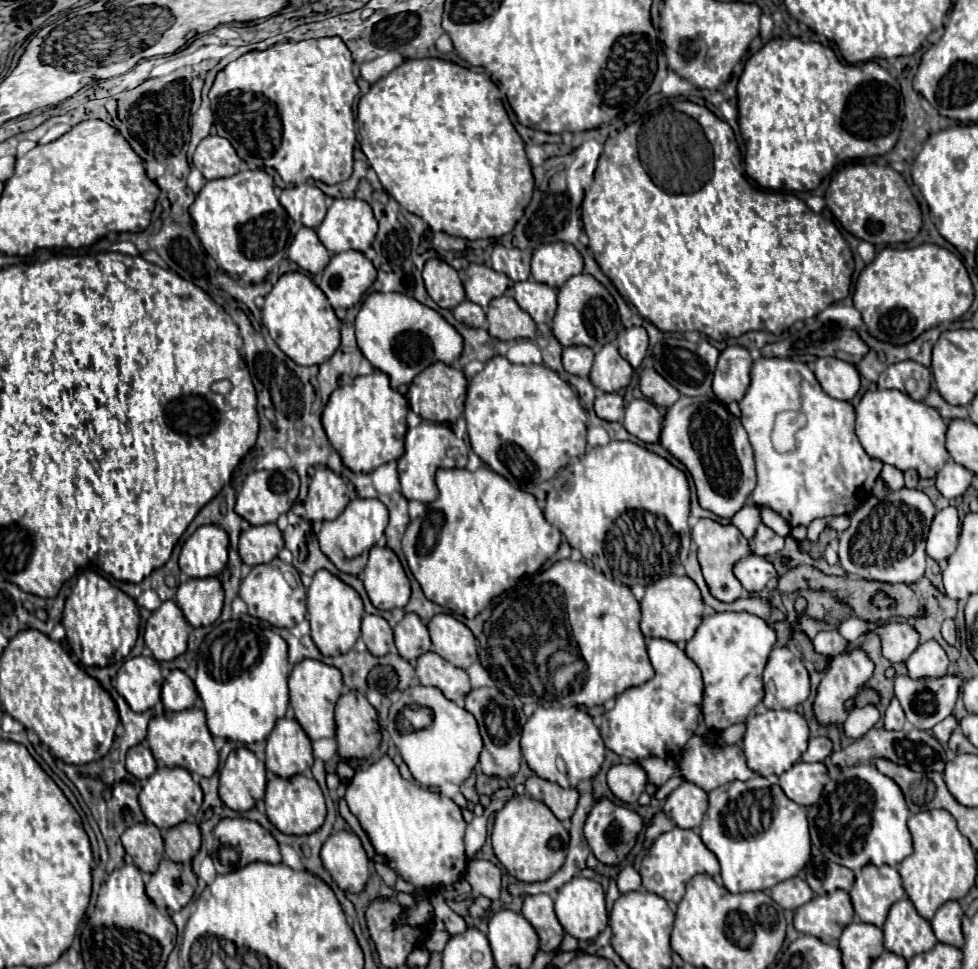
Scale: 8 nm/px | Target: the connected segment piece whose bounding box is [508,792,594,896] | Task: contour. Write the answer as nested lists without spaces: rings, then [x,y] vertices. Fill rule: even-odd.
[[[588,792],[584,796],[580,796],[580,802],[578,802],[578,808],[576,812],[572,814],[572,826],[570,826],[570,848],[568,848],[568,856],[566,856],[566,862],[564,866],[552,874],[548,880],[544,882],[520,882],[520,880],[514,880],[508,884],[508,892],[510,896],[522,896],[522,894],[540,894],[540,892],[552,892],[552,890],[558,890],[560,886],[564,886],[568,880],[572,880],[576,874],[580,874],[584,868],[586,868],[586,858],[590,854],[590,848],[588,848],[588,842],[584,840],[584,832],[582,832],[582,826],[584,826],[584,816],[588,814],[588,808],[592,808],[592,800],[594,796]]]

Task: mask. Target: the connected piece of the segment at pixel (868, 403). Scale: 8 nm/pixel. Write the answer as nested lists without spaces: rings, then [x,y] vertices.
[[[874,390],[862,396],[856,406],[856,436],[868,456],[892,464],[902,472],[914,468],[920,478],[936,476],[950,458],[944,446],[946,422],[942,416],[924,402],[914,402],[900,390]]]

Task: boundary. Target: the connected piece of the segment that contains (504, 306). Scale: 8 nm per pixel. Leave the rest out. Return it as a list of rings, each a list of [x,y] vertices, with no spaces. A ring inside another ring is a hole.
[[[500,296],[490,302],[486,312],[488,332],[496,340],[518,340],[518,338],[534,338],[536,324],[528,312],[524,312],[512,296]]]

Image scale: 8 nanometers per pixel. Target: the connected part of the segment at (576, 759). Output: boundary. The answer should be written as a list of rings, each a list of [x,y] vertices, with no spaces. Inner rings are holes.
[[[536,708],[534,714],[528,718],[522,730],[522,754],[528,762],[528,766],[540,776],[551,782],[556,782],[563,788],[575,788],[581,781],[590,780],[598,774],[602,762],[604,762],[604,742],[600,738],[598,728],[594,726],[592,718],[580,710],[580,708]]]

